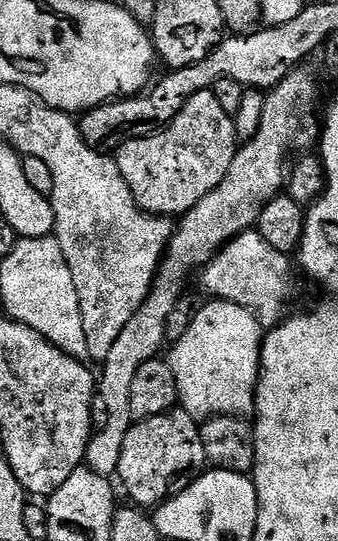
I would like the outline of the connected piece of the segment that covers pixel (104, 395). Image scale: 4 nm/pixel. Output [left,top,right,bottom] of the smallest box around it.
[84,72,319,478]

